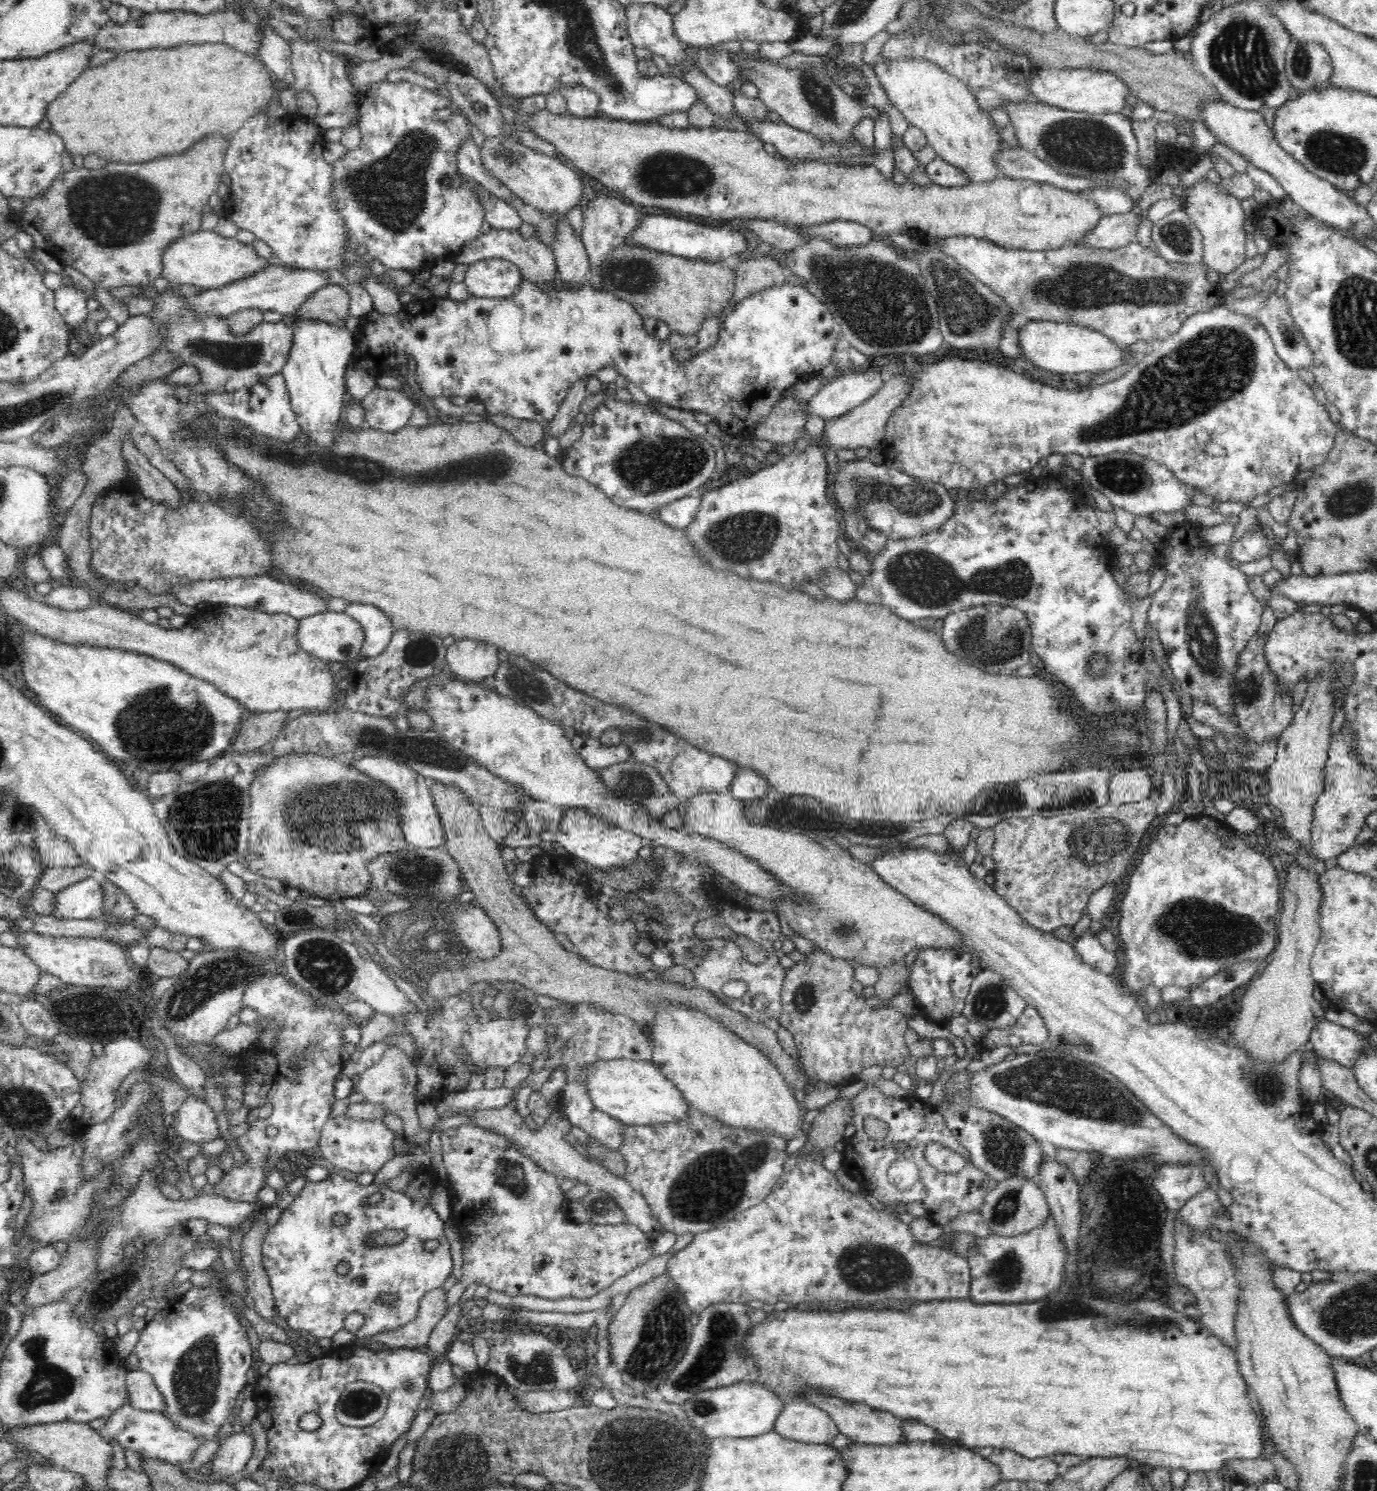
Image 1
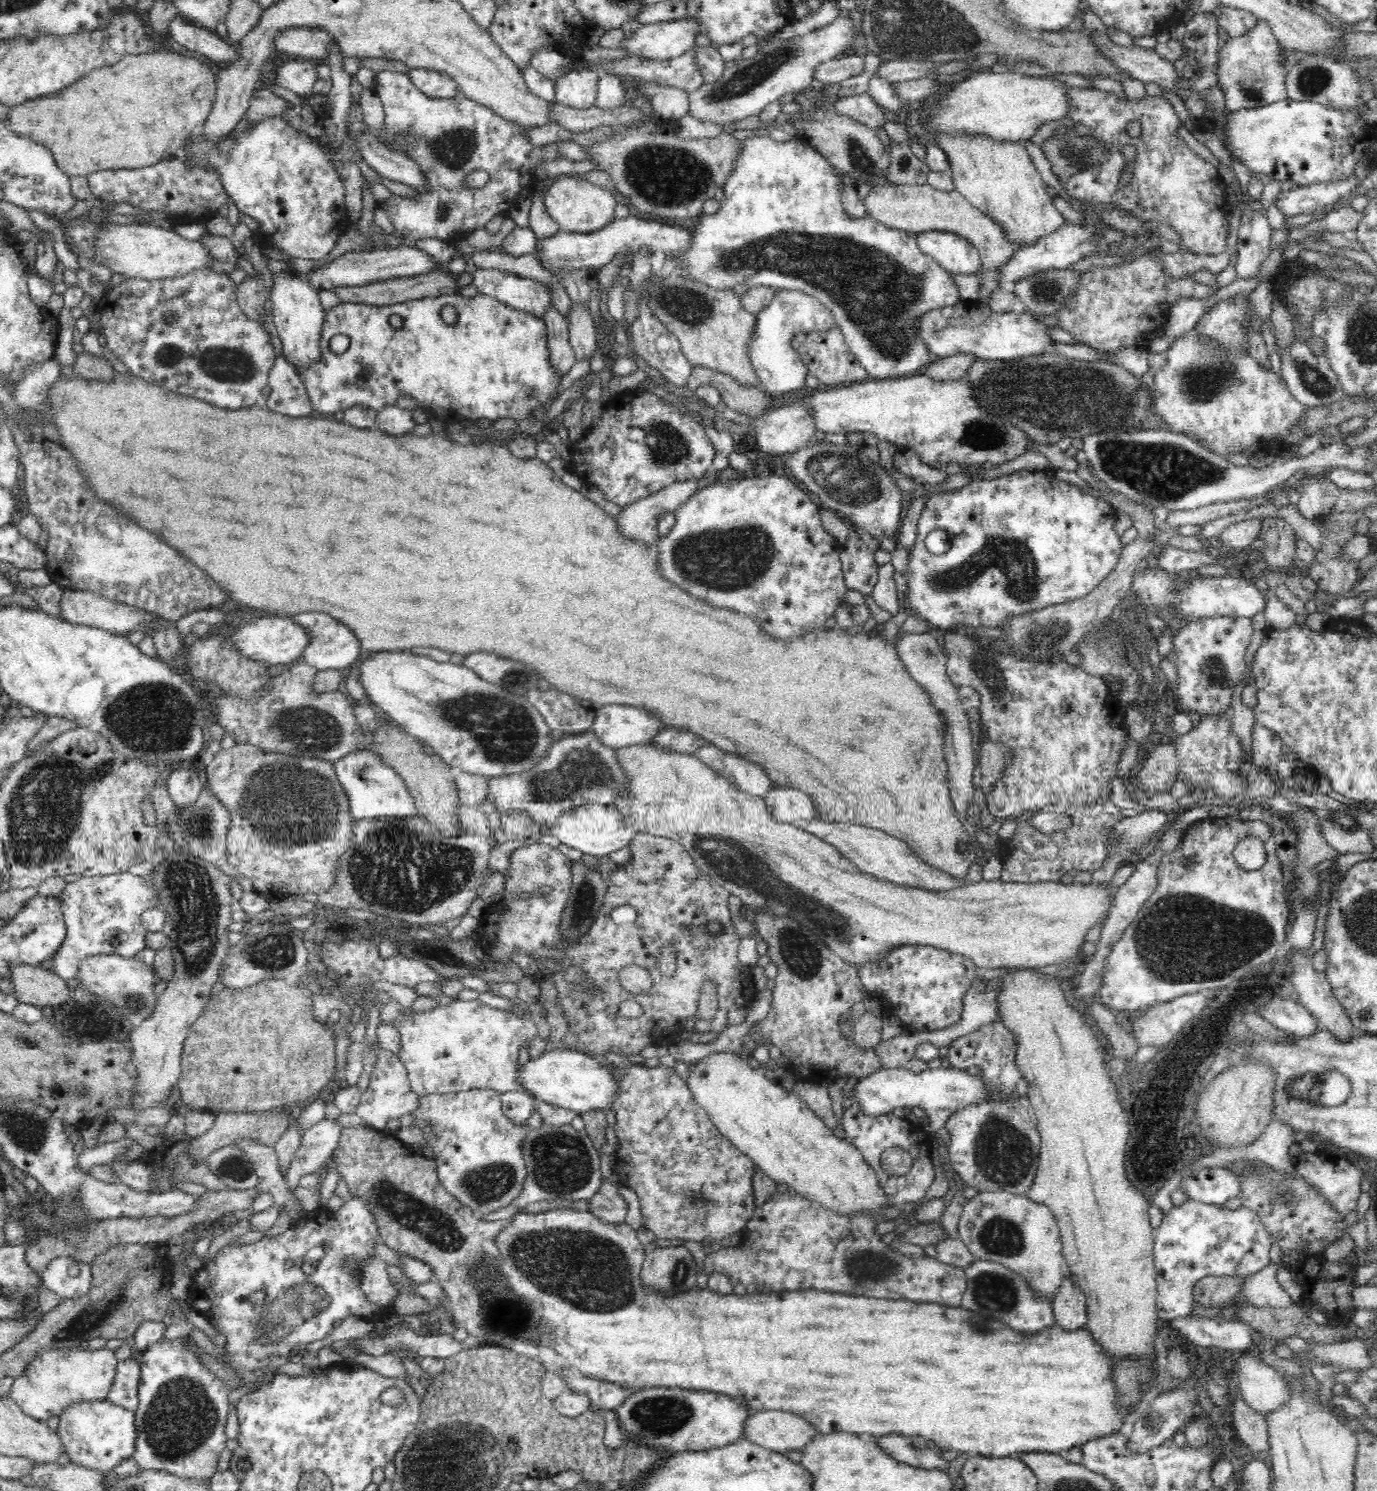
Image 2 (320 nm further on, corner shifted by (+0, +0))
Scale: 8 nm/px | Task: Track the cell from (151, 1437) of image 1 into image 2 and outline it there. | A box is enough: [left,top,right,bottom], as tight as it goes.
[59,1402,138,1472]

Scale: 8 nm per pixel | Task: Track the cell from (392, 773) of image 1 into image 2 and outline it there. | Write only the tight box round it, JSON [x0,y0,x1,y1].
[335,750,418,820]

